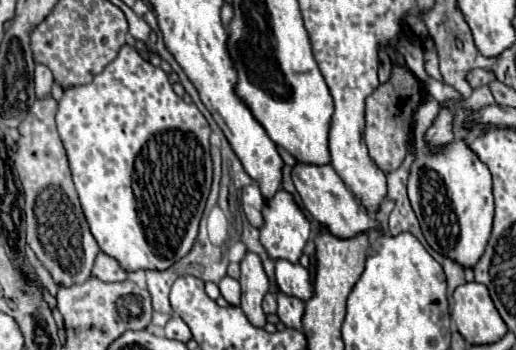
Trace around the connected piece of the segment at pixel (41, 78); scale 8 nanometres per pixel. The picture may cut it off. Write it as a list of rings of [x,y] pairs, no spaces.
[[[36,65],[34,77],[36,77],[36,97],[38,97],[38,99],[48,97],[48,95],[50,95],[50,87],[52,87],[52,83],[54,83],[50,69],[48,69],[46,65]]]

